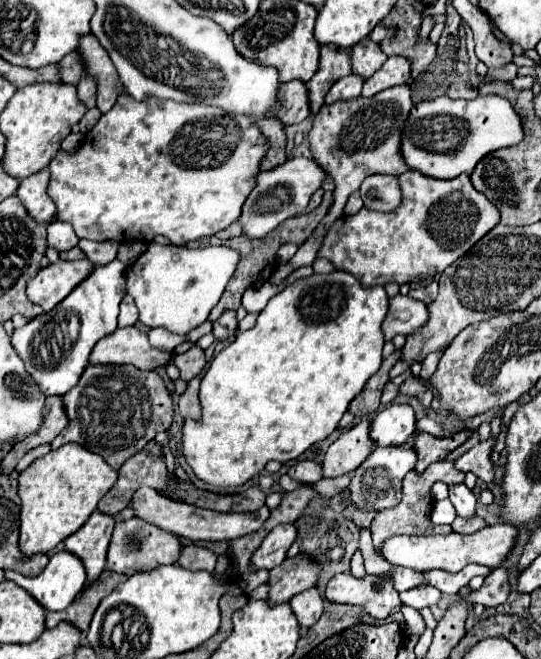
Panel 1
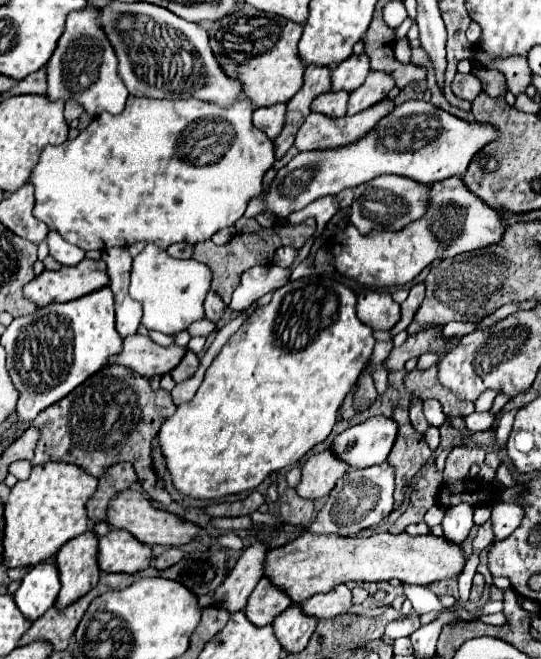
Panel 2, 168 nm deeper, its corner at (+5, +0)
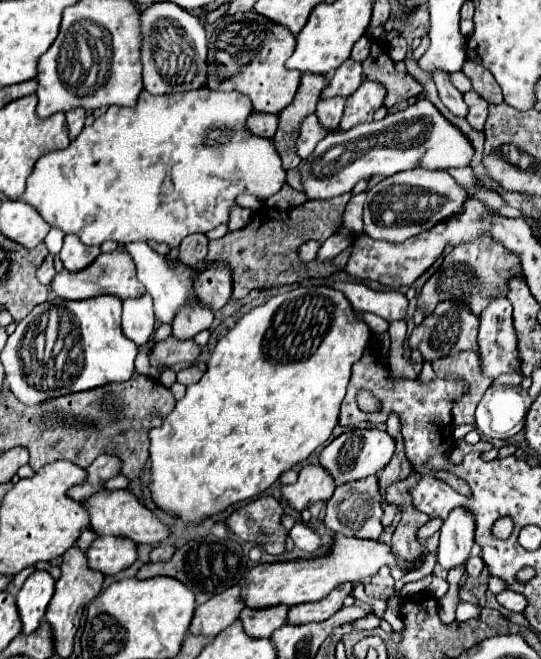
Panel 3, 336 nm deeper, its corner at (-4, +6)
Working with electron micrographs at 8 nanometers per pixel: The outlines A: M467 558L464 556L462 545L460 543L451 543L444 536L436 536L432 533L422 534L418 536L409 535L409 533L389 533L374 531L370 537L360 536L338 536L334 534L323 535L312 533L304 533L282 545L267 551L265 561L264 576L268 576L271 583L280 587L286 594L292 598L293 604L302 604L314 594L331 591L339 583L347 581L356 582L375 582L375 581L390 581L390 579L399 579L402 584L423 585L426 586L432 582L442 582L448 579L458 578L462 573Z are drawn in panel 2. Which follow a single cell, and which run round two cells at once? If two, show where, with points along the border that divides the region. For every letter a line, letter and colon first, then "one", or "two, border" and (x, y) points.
A: one

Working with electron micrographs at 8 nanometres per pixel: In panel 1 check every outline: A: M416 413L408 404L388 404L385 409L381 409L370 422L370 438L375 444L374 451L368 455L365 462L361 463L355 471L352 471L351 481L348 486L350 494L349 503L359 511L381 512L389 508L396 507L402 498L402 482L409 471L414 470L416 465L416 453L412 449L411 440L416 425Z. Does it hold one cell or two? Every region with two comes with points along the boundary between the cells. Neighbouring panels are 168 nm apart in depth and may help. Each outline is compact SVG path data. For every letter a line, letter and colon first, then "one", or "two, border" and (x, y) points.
A: two, border (409, 444), (404, 446), (379, 446), (375, 448)

